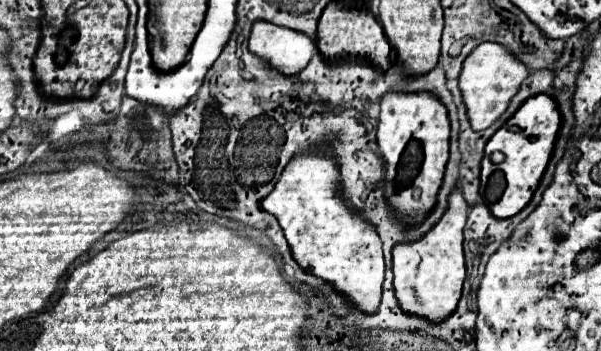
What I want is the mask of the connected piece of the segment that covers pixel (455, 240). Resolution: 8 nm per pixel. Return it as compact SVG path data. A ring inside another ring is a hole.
M459 189L449 195L449 209L441 221L419 241L399 243L393 249L393 289L399 307L409 315L423 317L431 323L445 321L457 307L465 281L463 227L467 221L467 203Z

